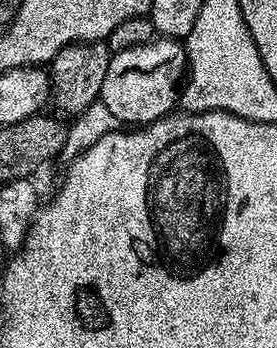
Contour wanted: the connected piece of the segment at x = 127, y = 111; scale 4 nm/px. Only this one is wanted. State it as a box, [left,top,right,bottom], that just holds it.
[100,36,186,127]

